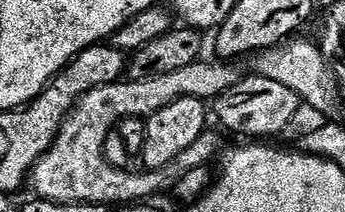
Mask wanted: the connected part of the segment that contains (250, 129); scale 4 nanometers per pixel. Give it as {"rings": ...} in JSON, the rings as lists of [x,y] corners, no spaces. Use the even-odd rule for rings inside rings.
{"rings":[[[243,77],[228,92],[213,99],[212,114],[218,117],[217,125],[223,131],[231,130],[234,134],[247,134],[250,140],[266,140],[269,134],[289,131],[290,122],[294,119],[300,100],[296,92],[284,88],[284,84],[276,84],[276,80]]]}

